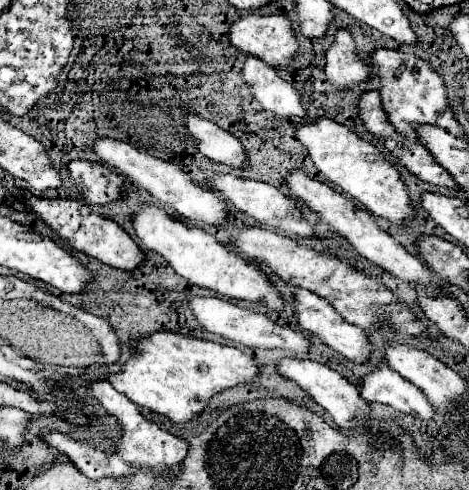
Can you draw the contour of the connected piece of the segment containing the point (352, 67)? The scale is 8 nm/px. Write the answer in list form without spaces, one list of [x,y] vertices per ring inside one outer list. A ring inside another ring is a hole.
[[[343,27],[337,29],[325,59],[325,75],[337,89],[345,89],[351,83],[361,83],[369,77],[367,65],[355,57],[355,41],[351,33]]]

